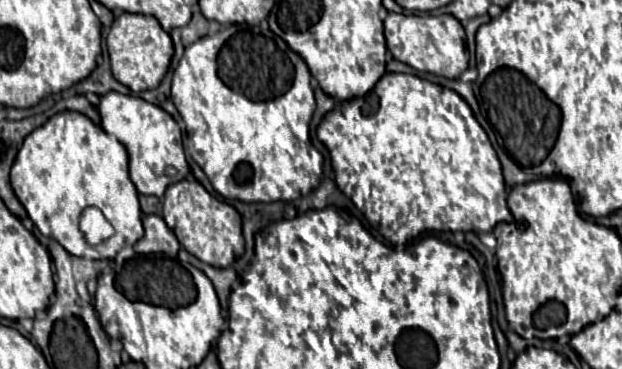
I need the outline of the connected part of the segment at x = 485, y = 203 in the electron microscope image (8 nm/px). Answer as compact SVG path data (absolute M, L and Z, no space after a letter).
M386 72L369 94L365 94L361 98L345 100L337 108L327 112L325 118L321 120L321 124L317 126L317 138L327 146L329 154L331 154L331 164L335 160L333 172L335 172L335 182L341 188L341 192L353 200L353 204L365 214L369 224L391 244L405 244L411 238L415 238L427 230L435 230L435 232L445 232L445 230L449 230L449 232L457 232L457 230L461 230L461 232L491 232L499 222L513 222L513 214L505 200L507 190L505 190L499 158L497 158L485 130L475 120L469 104L457 92L453 92L449 88L443 88L439 84L433 84L433 82L413 76L413 74Z

